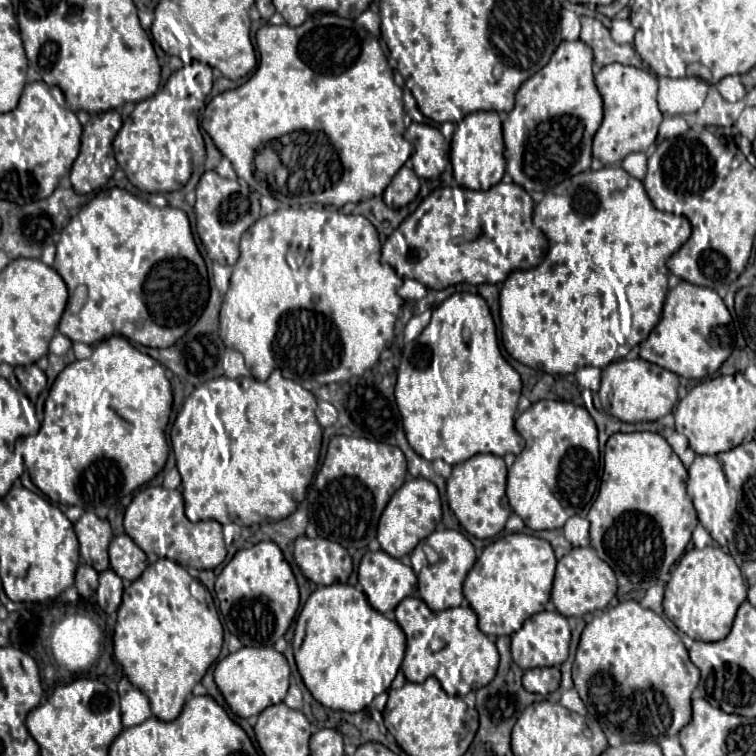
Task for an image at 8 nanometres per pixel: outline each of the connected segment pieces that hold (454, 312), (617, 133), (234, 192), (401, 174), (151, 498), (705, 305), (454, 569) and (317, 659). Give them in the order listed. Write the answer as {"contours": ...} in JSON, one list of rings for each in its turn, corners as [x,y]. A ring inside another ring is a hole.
{"contours":[[[[454,293],[452,297],[448,297],[446,301],[442,301],[434,311],[432,311],[432,319],[426,325],[426,329],[422,331],[422,335],[418,337],[418,345],[408,345],[402,349],[402,361],[398,367],[398,381],[396,381],[396,405],[400,409],[402,415],[402,425],[404,425],[404,433],[406,439],[410,443],[410,447],[424,457],[426,461],[434,461],[434,459],[444,459],[448,465],[456,465],[462,463],[466,459],[470,459],[472,455],[478,453],[492,453],[492,455],[500,455],[504,457],[506,453],[518,455],[524,449],[524,439],[516,433],[514,429],[514,415],[516,415],[516,405],[518,405],[518,397],[520,397],[520,375],[512,369],[512,365],[506,363],[506,359],[502,357],[500,349],[498,349],[498,334],[496,325],[494,324],[490,309],[486,305],[486,301],[480,295],[472,295],[472,293]]],[[[612,63],[596,75],[596,87],[604,101],[604,121],[594,135],[594,157],[604,165],[618,165],[630,153],[646,153],[658,135],[662,113],[658,109],[658,79],[648,71]]],[[[204,173],[196,185],[196,231],[198,237],[212,261],[218,261],[222,265],[234,265],[238,261],[238,245],[240,237],[244,231],[260,217],[260,207],[258,213],[250,213],[250,201],[248,207],[240,207],[236,203],[236,197],[240,193],[240,183],[232,179],[224,179],[218,173]],[[230,203],[230,207],[228,207]]],[[[402,167],[394,175],[382,197],[388,207],[405,207],[418,195],[418,189],[420,189],[420,181],[416,173],[408,167]]],[[[166,487],[140,489],[124,513],[123,525],[126,533],[144,553],[155,553],[161,558],[180,563],[182,567],[194,567],[198,571],[214,569],[226,557],[222,525],[218,521],[198,521],[198,523],[188,521],[183,496],[178,489]]],[[[680,281],[668,291],[658,325],[640,343],[640,357],[686,379],[704,379],[720,369],[734,349],[732,317],[714,289]]],[[[442,529],[442,531],[434,531],[426,543],[438,551],[440,561],[436,565],[428,565],[426,569],[422,569],[418,573],[418,593],[422,597],[422,601],[432,609],[432,611],[442,611],[442,609],[450,609],[450,607],[458,607],[464,599],[462,595],[462,581],[466,577],[466,573],[472,569],[474,561],[476,561],[476,553],[474,553],[474,545],[460,533],[454,529]]],[[[336,583],[317,587],[308,597],[306,605],[298,614],[292,647],[298,671],[312,697],[328,709],[356,713],[368,707],[376,695],[390,689],[404,659],[406,637],[400,625],[396,625],[396,621],[386,619],[382,613],[368,605],[366,595],[358,587],[352,587],[348,583]]]]}

